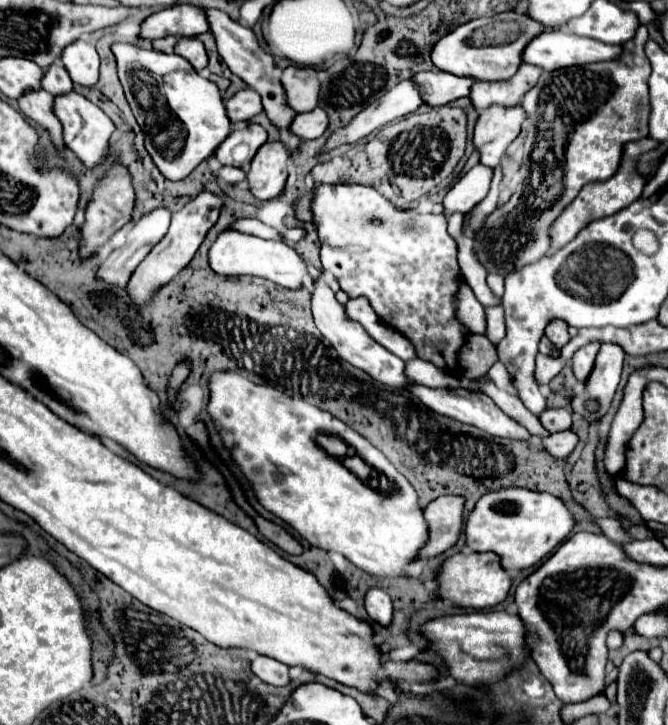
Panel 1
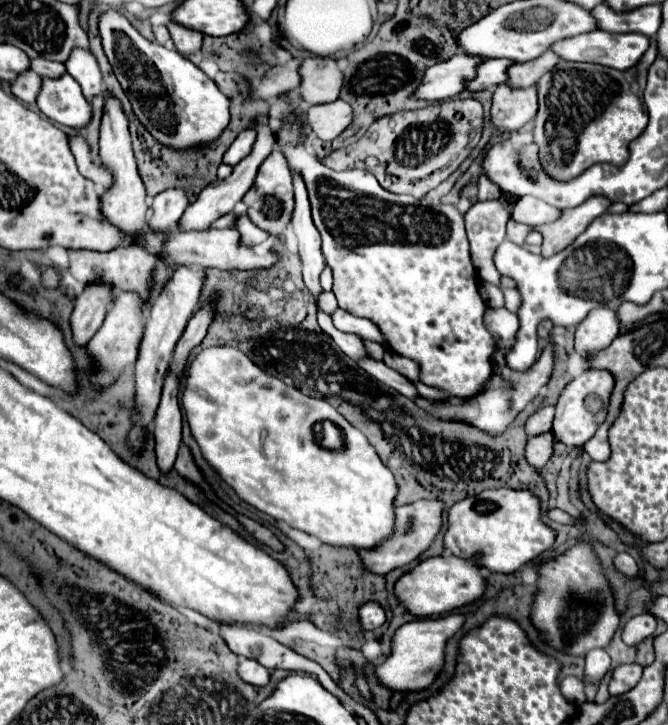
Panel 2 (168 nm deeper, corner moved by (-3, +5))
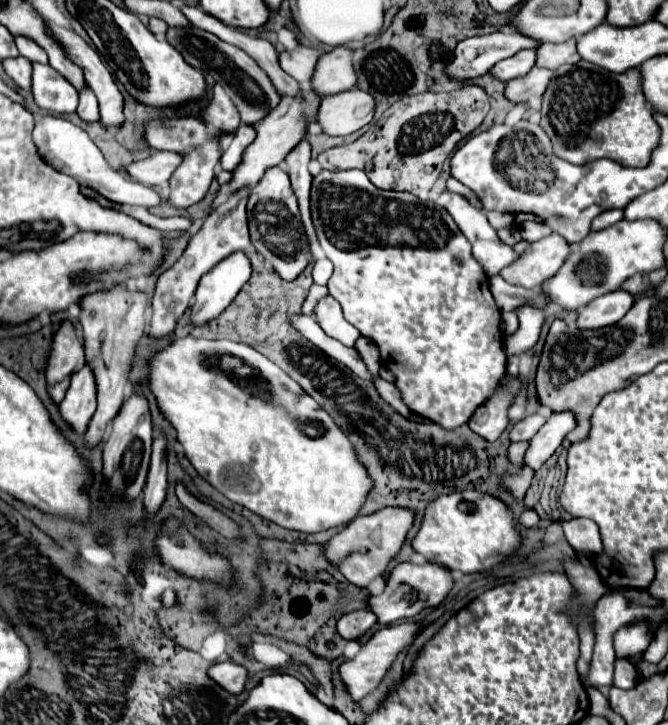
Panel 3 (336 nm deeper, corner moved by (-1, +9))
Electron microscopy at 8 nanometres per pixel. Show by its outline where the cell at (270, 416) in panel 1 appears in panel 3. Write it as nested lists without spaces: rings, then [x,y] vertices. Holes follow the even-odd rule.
[[[194,336],[176,338],[170,346],[154,352],[148,368],[148,386],[162,416],[176,430],[184,456],[192,462],[196,472],[228,500],[296,532],[320,532],[324,528],[348,524],[356,518],[362,500],[372,488],[372,480],[366,468],[356,460],[350,440],[312,396],[308,396],[284,370],[252,346],[232,340],[204,340]],[[212,354],[238,356],[260,372],[268,382],[268,390],[252,392],[232,382],[220,370],[206,368],[204,356]]]

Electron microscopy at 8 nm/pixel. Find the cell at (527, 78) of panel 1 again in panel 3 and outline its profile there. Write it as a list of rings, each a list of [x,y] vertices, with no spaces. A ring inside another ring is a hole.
[[[570,38],[570,40],[560,42],[560,44],[544,42],[538,48],[536,66],[556,70],[562,64],[576,64],[578,60],[580,60],[580,54],[576,52],[576,38]]]

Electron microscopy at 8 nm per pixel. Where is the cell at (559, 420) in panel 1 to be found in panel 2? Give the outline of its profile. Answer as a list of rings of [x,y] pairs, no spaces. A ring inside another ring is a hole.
[[[544,406],[538,408],[526,422],[526,432],[528,436],[538,436],[544,432],[552,430],[552,422],[554,422],[554,406]]]

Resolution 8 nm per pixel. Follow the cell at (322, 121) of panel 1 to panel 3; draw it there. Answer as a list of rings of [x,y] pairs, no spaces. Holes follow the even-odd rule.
[[[352,88],[352,90],[346,90],[346,92],[338,92],[338,94],[322,98],[322,108],[318,112],[318,124],[322,124],[324,134],[348,136],[352,132],[358,132],[366,124],[370,124],[370,120],[374,118],[374,108],[376,108],[374,96],[370,96],[364,90]]]

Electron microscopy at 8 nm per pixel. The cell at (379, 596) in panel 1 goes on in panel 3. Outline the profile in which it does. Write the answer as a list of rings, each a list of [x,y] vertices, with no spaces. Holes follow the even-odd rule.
[[[356,610],[350,614],[344,614],[338,620],[338,634],[344,640],[358,640],[366,634],[366,630],[370,630],[376,624],[376,616],[370,610]]]

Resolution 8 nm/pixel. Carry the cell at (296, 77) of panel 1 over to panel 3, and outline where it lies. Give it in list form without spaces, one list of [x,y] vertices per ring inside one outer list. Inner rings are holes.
[[[338,46],[318,60],[318,68],[314,72],[312,88],[326,94],[338,94],[344,90],[352,90],[356,86],[356,70],[352,62],[352,50],[346,46]]]

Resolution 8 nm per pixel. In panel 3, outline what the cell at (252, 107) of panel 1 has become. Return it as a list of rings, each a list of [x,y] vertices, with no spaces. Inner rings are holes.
[[[296,46],[292,52],[282,52],[280,54],[280,66],[284,72],[288,72],[302,88],[310,86],[312,74],[316,70],[316,62],[322,56],[318,48],[308,48],[308,46]]]

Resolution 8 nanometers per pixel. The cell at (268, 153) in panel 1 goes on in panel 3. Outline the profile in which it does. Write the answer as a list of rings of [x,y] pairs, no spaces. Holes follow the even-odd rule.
[[[274,166],[266,170],[260,184],[252,188],[250,200],[248,200],[248,224],[250,224],[250,240],[256,252],[276,270],[276,274],[284,282],[296,280],[308,266],[310,244],[306,240],[298,202],[290,188],[288,174],[282,168]]]

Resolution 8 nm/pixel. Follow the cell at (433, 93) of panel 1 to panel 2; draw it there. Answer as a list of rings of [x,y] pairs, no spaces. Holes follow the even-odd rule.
[[[482,60],[476,66],[476,76],[468,80],[466,90],[476,92],[476,90],[486,90],[502,84],[506,80],[506,68],[510,66],[510,60]]]

